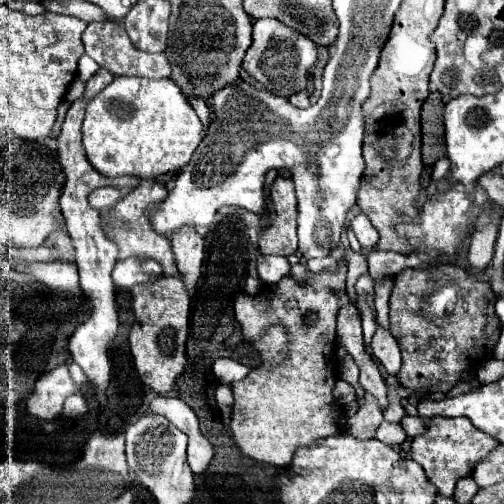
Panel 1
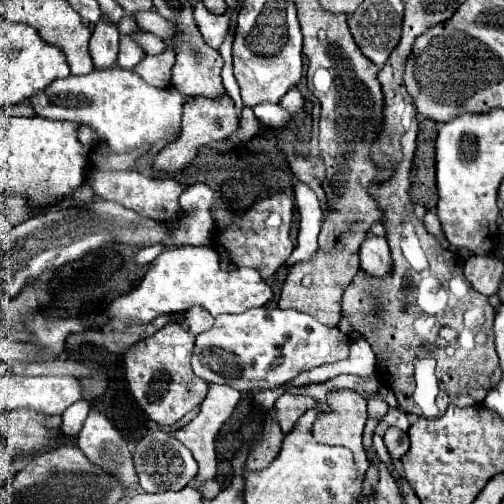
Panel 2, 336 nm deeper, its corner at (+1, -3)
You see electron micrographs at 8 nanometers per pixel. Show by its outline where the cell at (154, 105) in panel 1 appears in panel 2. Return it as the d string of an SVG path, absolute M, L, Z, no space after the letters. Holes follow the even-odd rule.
M95 69L87 75L69 75L67 79L59 79L51 83L45 91L39 91L39 95L31 95L29 103L35 109L37 115L49 117L49 119L61 119L61 121L75 121L85 123L93 127L101 141L105 141L115 153L131 151L137 147L143 147L145 143L153 145L159 139L175 141L175 133L181 133L181 109L183 109L185 97L171 85L167 91L157 89L153 85L147 85L141 77L137 77L131 71L125 69Z

